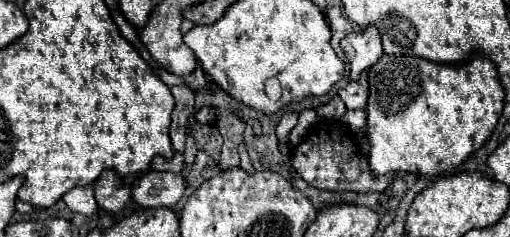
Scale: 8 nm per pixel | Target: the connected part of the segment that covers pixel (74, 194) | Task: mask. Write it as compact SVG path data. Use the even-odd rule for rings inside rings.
M86 186L86 188L74 188L70 190L68 194L64 194L62 198L66 202L66 206L72 210L72 212L82 212L86 216L92 216L96 214L98 210L98 204L94 200L94 190L92 186Z

